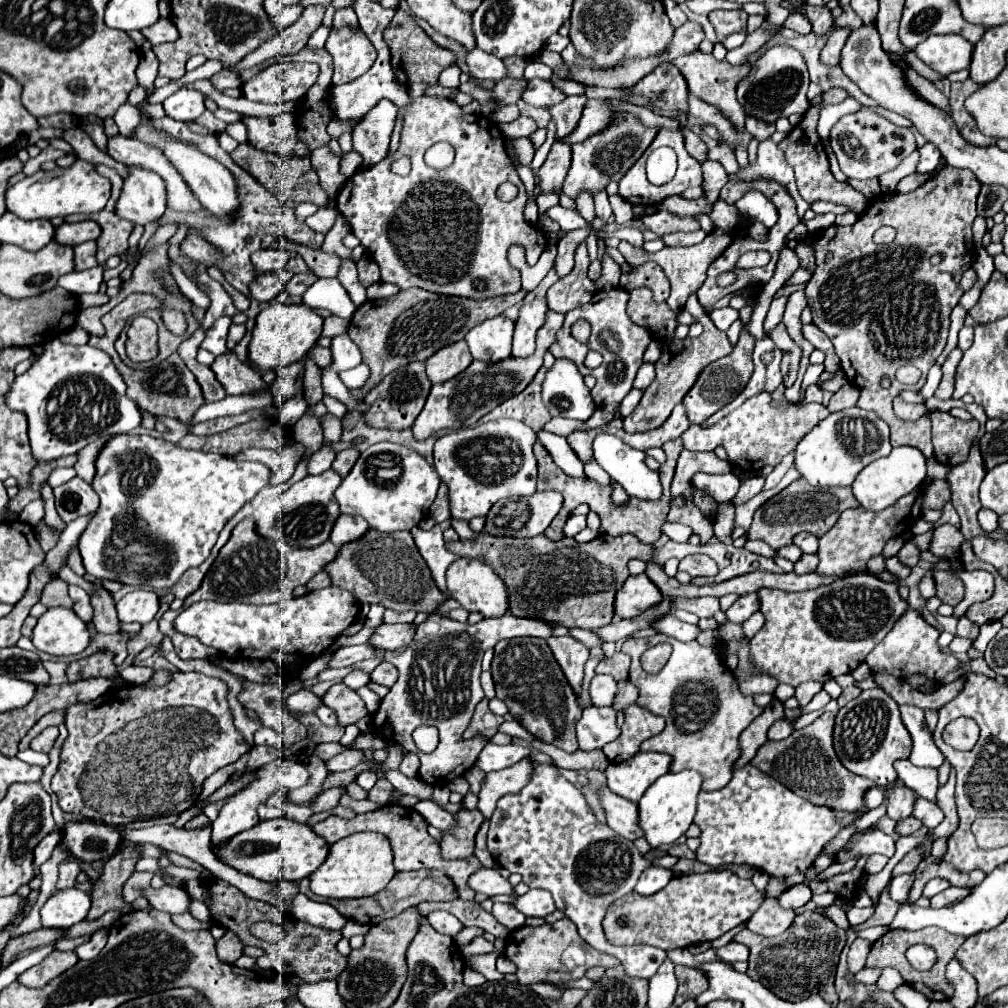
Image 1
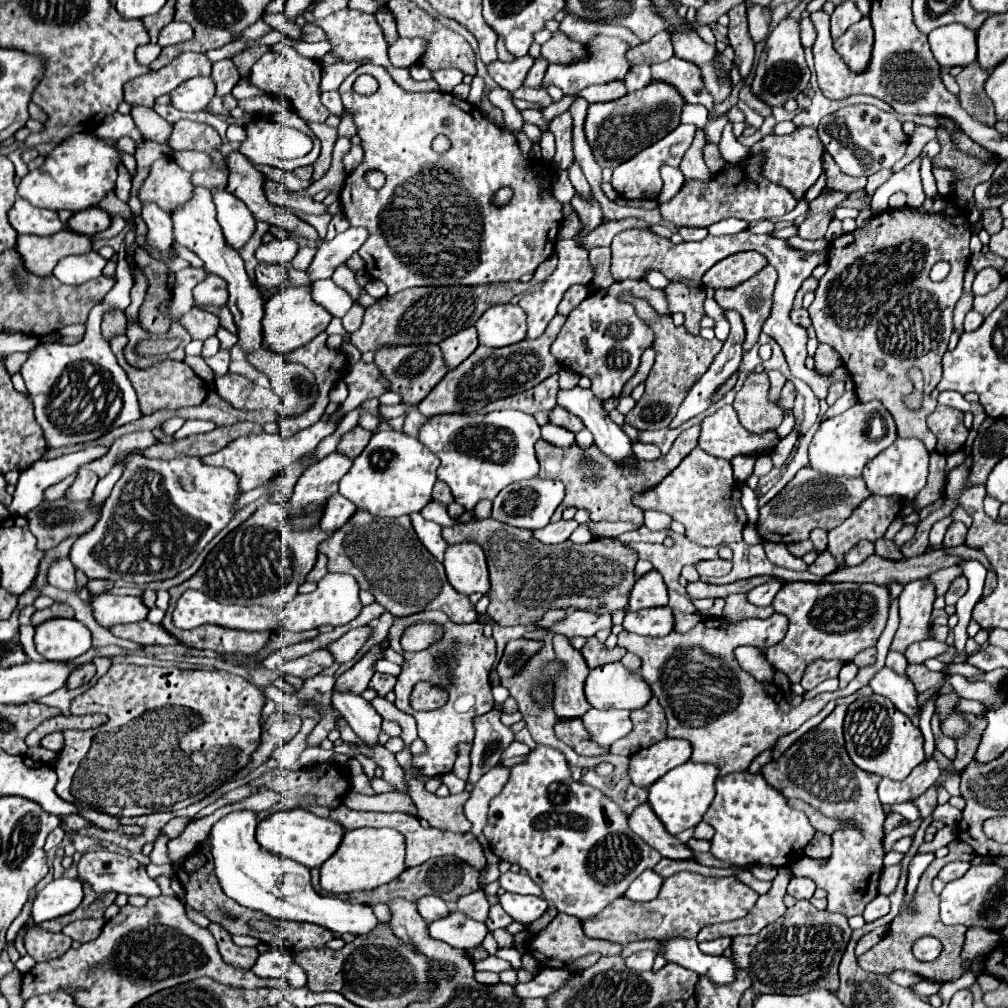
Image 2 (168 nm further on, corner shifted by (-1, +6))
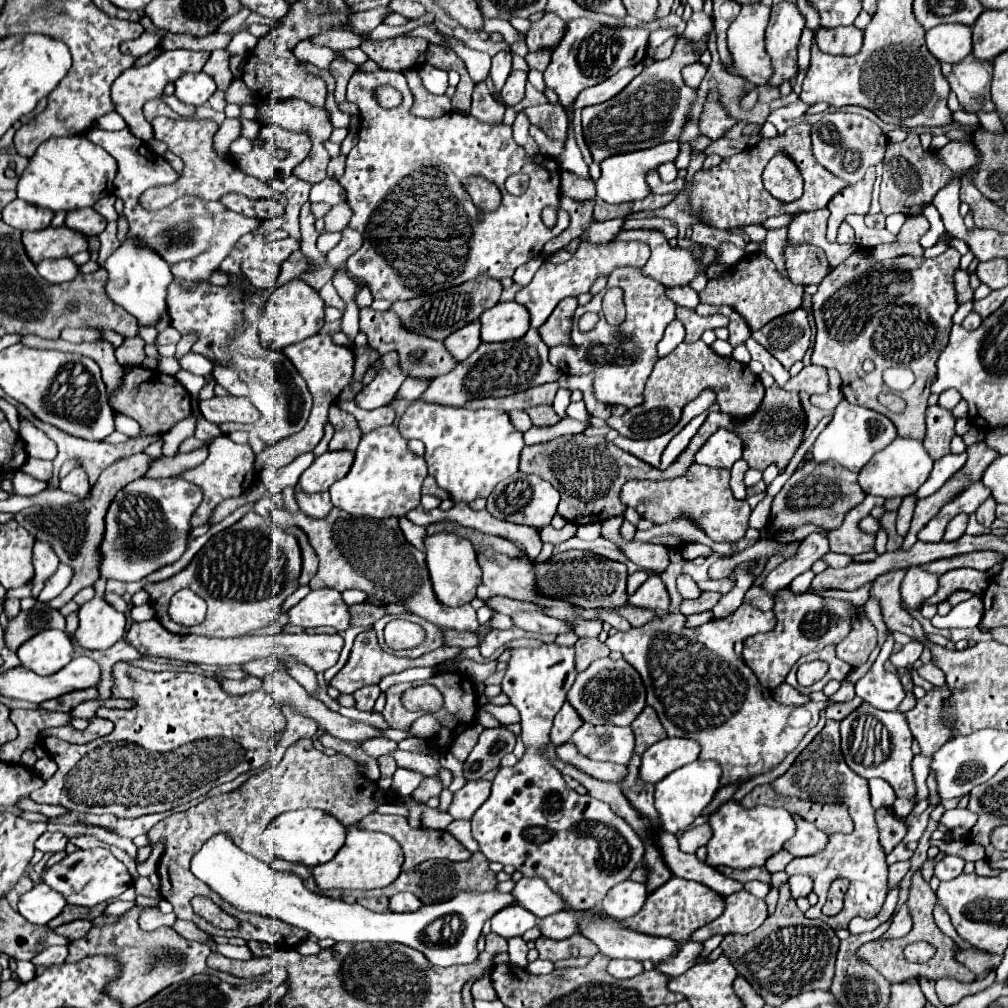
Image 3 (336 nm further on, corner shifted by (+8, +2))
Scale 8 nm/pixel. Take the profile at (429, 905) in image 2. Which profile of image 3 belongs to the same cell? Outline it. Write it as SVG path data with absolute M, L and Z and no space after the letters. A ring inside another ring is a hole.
M399 892L399 894L395 894L395 896L389 898L389 910L391 912L413 912L419 906L421 906L419 898L415 898L409 892Z

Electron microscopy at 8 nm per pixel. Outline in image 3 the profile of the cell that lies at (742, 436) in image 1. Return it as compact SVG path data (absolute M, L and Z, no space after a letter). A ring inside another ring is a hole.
M717 430L695 454L695 462L711 468L727 468L741 460L741 440L729 430Z

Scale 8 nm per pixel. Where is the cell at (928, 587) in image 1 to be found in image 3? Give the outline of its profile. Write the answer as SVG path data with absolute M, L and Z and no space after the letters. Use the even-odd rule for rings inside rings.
M975 568L949 570L947 574L943 574L939 578L939 590L925 604L945 602L957 590L983 592L983 590L987 590L987 582L991 582L991 576L987 572L981 572L981 570L975 570Z

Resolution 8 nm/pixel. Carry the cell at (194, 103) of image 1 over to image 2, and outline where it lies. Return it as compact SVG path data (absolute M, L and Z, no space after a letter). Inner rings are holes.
M190 78L188 82L182 82L176 90L172 90L170 98L172 98L172 106L176 106L178 110L184 112L200 112L208 106L208 102L214 96L214 82L212 78Z

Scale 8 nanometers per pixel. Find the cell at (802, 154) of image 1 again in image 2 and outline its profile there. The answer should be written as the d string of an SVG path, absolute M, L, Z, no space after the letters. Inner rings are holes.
M824 190L818 198L810 202L809 214L800 224L798 236L806 240L824 238L826 228L834 217L834 210L844 200L846 200L846 194L840 194L836 190Z

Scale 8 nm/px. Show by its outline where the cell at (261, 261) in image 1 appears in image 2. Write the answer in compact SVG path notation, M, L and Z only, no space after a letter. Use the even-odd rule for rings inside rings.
M292 238L284 240L272 240L270 244L262 244L256 250L256 260L266 262L266 264L288 264L298 252L298 244Z

